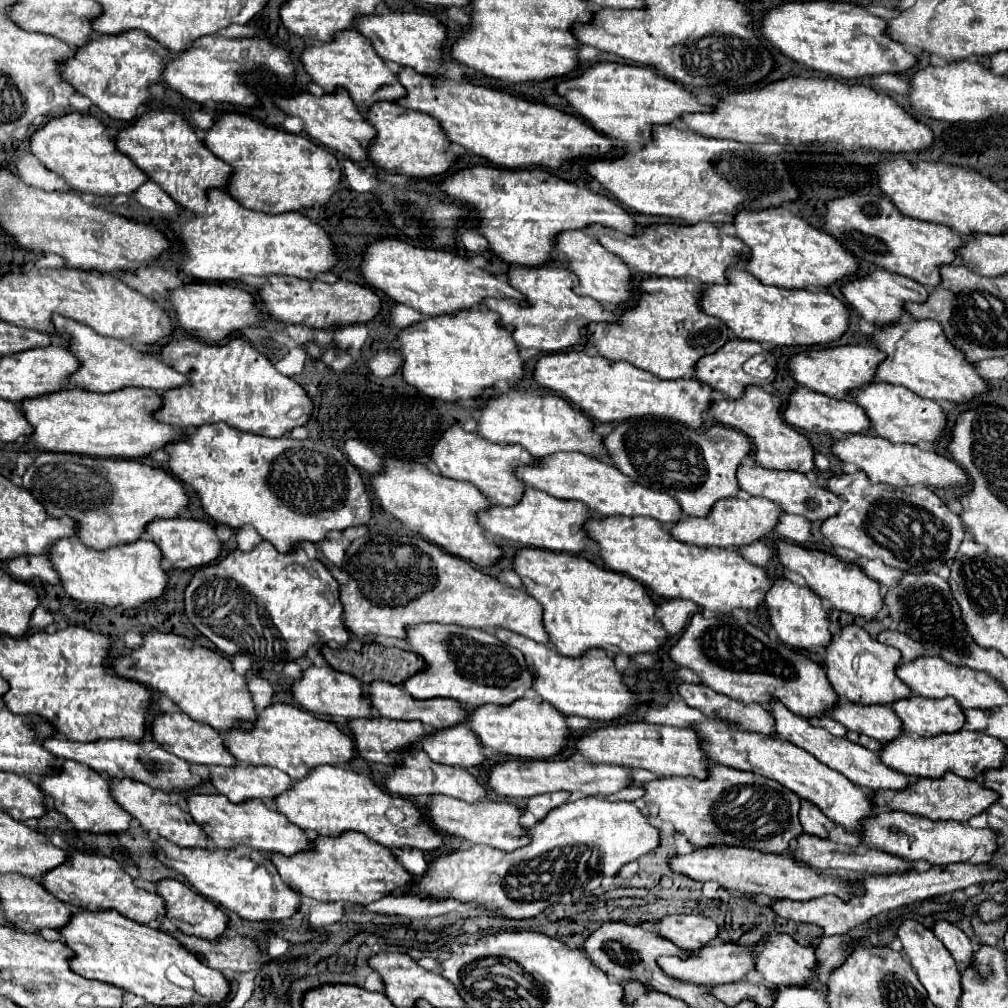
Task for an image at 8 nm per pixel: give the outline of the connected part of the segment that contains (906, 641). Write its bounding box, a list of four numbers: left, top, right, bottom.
[879,631,925,661]

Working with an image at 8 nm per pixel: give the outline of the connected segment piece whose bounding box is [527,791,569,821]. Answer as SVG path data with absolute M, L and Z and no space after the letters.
M565 791L531 797L531 799L527 799L527 811L533 813L533 817L535 817L537 821L543 821L551 809L555 809L555 807L567 803L567 799L569 799L569 793L565 793Z

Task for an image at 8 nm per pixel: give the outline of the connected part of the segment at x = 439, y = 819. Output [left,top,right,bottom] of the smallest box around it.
[429,797,529,851]

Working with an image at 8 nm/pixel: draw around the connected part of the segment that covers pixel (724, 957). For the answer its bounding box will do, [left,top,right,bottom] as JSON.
[659,943,755,987]

